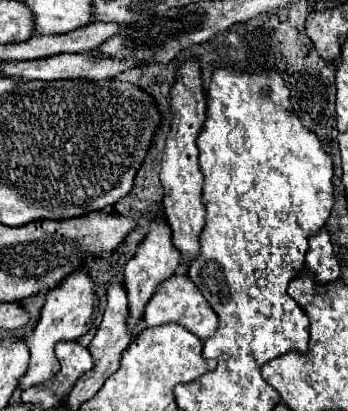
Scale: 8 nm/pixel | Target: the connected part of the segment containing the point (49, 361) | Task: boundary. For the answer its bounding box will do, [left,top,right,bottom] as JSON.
[20,269,96,389]

